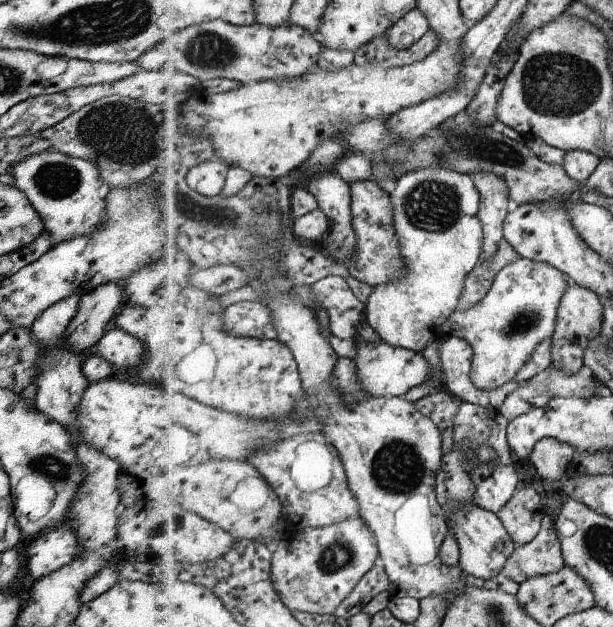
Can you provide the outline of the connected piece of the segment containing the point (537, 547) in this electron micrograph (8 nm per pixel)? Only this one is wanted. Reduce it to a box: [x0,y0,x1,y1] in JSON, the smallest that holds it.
[503,514,565,585]

